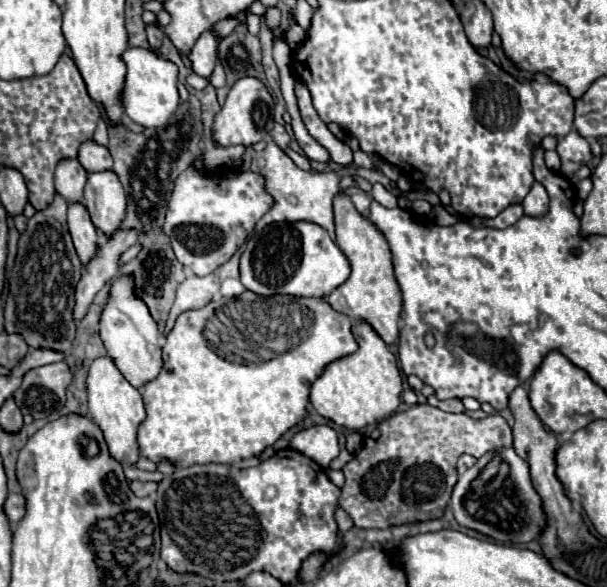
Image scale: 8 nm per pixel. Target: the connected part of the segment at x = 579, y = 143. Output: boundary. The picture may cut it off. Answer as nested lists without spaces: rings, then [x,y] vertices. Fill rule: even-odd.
[[[575,129],[567,133],[557,143],[557,153],[561,157],[561,171],[563,175],[573,175],[581,165],[591,161],[591,151],[587,139],[583,139]]]

